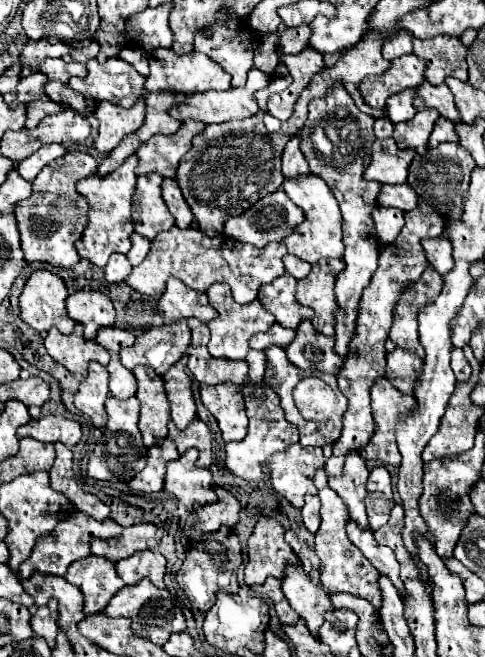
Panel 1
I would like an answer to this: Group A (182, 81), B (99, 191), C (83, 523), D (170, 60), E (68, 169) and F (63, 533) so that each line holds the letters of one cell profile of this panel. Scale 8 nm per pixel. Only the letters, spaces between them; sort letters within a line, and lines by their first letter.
A D
B
C F
E

